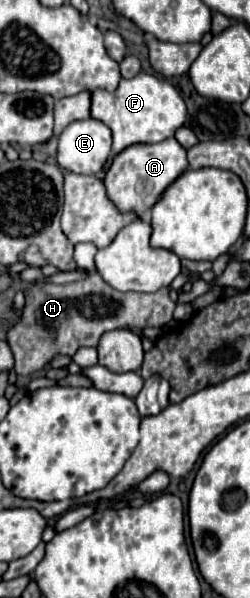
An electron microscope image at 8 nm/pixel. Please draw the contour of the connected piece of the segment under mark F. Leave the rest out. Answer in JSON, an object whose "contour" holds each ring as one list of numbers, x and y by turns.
{"contour":[[141,71,133,79,121,79,119,87,113,93,105,89,95,89,91,99,91,117,109,125,112,132,112,150,104,165,107,170,115,153,123,151,125,147,133,143,159,143,173,137,187,119,187,105,167,79]]}

